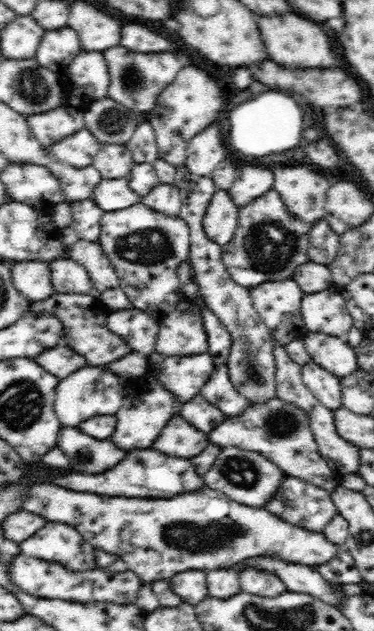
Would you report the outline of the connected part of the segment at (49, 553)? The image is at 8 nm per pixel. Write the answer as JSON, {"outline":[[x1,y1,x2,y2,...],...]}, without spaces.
{"outline":[[48,522,30,539,20,543,22,554,58,563,70,571,95,569,95,548,72,526]]}

